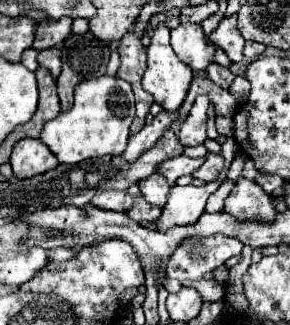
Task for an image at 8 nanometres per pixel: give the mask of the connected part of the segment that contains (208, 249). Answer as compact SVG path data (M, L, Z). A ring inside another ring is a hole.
M213 235L203 241L183 241L167 261L165 273L173 279L201 279L203 273L217 269L229 257L239 255L243 243L225 235Z

